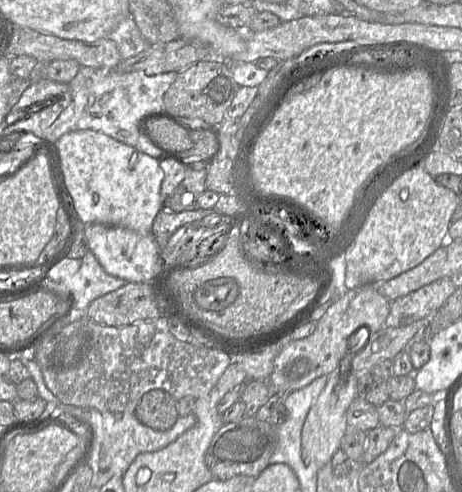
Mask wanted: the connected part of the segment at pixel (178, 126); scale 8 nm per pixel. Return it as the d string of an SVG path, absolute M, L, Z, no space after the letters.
M155 116L146 122L147 130L163 145L178 151L193 147L188 127L166 116Z

